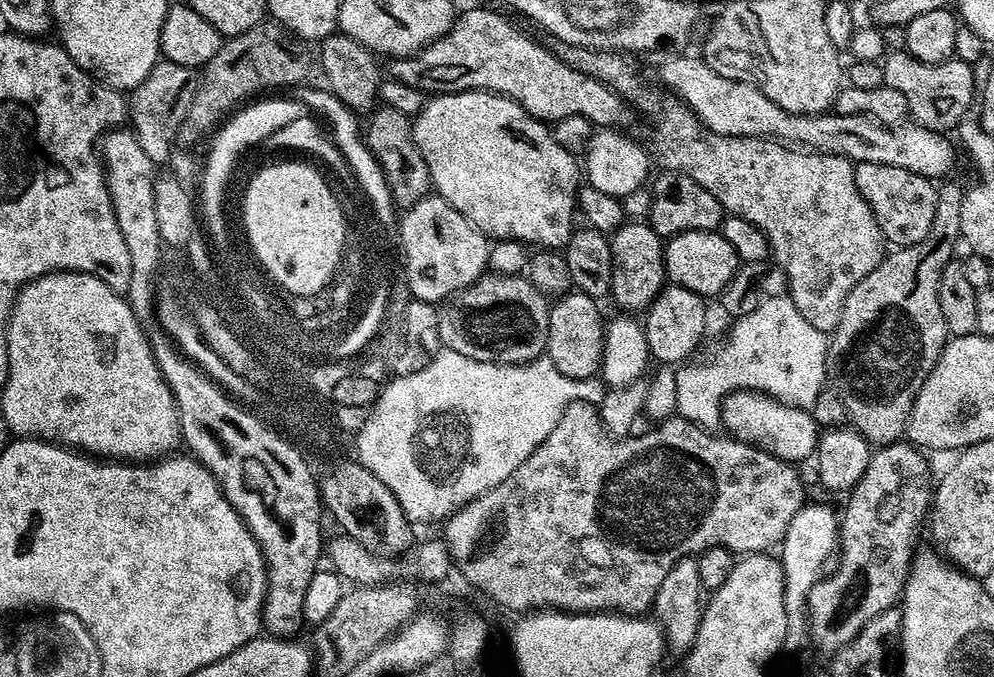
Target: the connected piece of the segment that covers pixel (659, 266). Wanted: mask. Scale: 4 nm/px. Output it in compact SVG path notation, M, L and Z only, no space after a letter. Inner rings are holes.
M625 222L610 236L612 242L612 291L618 309L628 314L643 313L666 287L662 237L646 222Z

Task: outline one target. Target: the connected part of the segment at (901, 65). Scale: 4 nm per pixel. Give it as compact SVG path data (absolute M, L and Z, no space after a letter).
M905 50L903 52L888 52L882 63L884 65L884 87L898 90L898 94L902 94L902 98L906 98L911 119L924 128L947 133L948 128L955 129L961 118L973 107L974 97L978 92L978 76L976 80L975 74L972 73L973 65L967 64L965 60L953 58L941 64L927 64L918 62L918 58L914 58Z

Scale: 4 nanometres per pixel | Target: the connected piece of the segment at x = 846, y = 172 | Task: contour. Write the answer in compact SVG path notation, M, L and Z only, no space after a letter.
M571 46L565 47L562 52L562 59L574 66L578 70L582 70L586 74L590 74L594 78L598 78L603 84L608 85L615 92L619 92L625 100L631 102L637 109L640 108L648 116L656 116L656 152L654 148L654 156L660 159L660 168L670 172L681 172L690 178L694 178L694 182L698 182L698 186L706 186L706 190L710 190L710 194L714 194L714 198L718 198L718 202L724 207L725 213L733 216L741 216L746 218L746 222L754 222L754 226L758 226L758 230L762 230L762 234L766 234L768 239L768 246L770 249L770 256L775 263L780 265L780 268L786 274L788 279L787 295L791 296L794 306L798 308L798 313L802 314L806 321L811 325L816 326L818 330L824 333L831 333L839 324L839 316L842 314L844 303L847 295L854 290L854 286L858 282L862 282L864 278L872 270L880 264L886 255L886 241L884 235L880 232L878 222L874 218L874 214L870 210L870 206L862 198L862 194L856 185L856 169L851 160L835 156L834 154L826 154L825 152L814 152L811 150L801 150L796 146L789 146L779 140L765 138L763 136L723 136L714 130L707 128L698 117L686 107L686 105L677 100L671 94L663 94L659 96L652 88L644 88L644 84L640 81L640 76L636 73L636 68L631 64L629 57L622 52L601 52L595 48L574 48Z

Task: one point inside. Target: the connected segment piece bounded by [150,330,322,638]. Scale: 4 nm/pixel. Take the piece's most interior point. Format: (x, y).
(262, 474)

